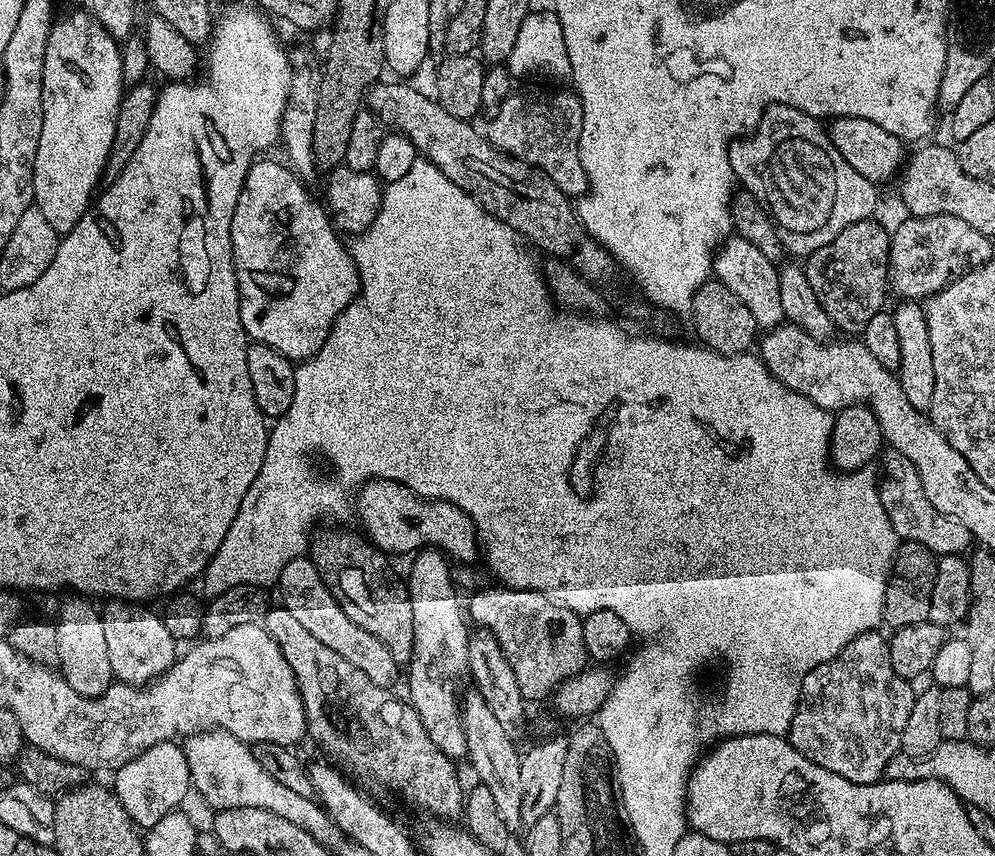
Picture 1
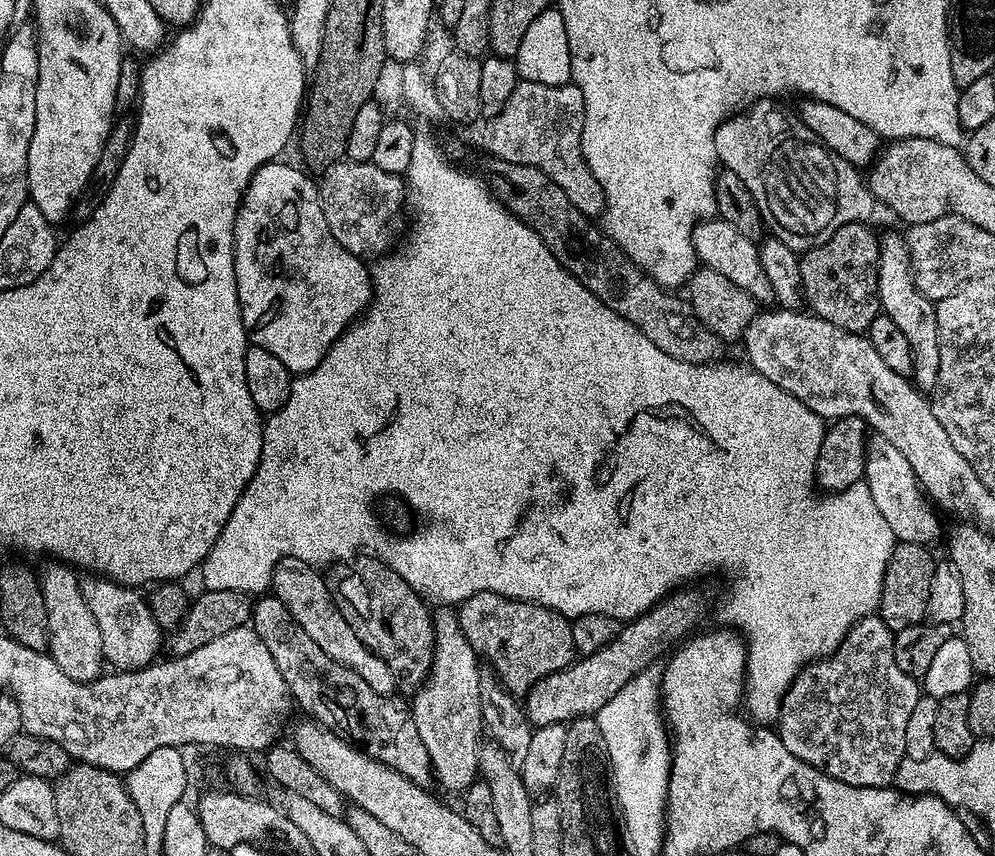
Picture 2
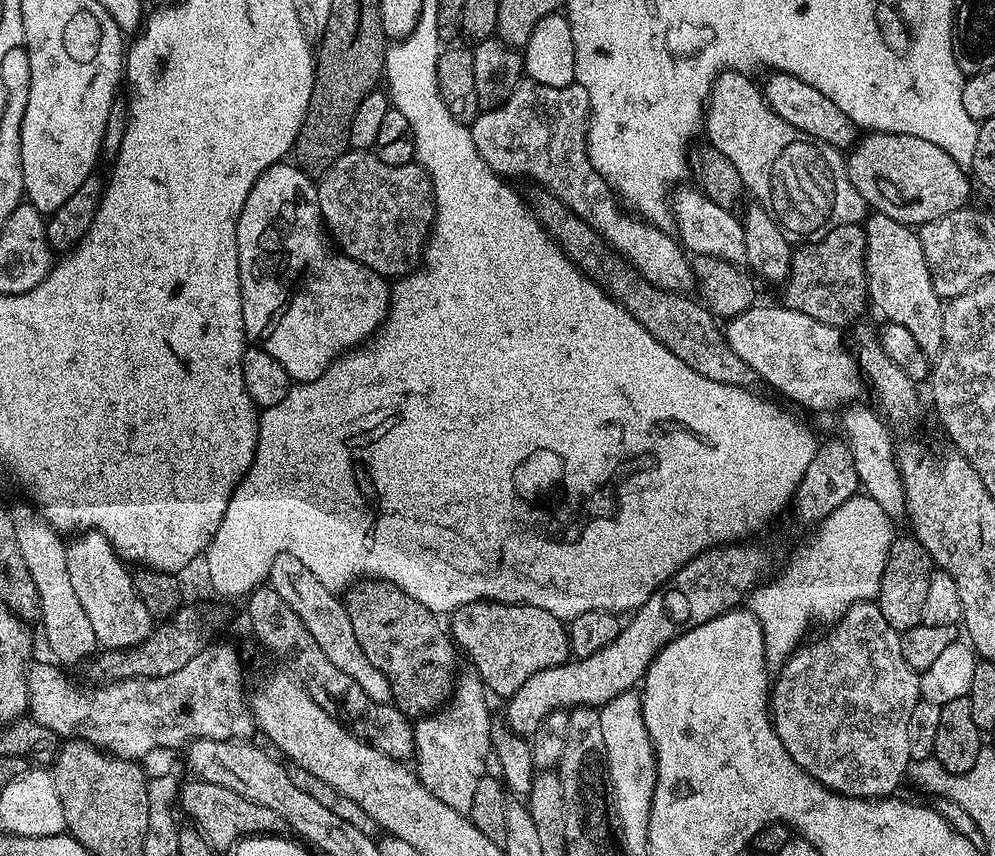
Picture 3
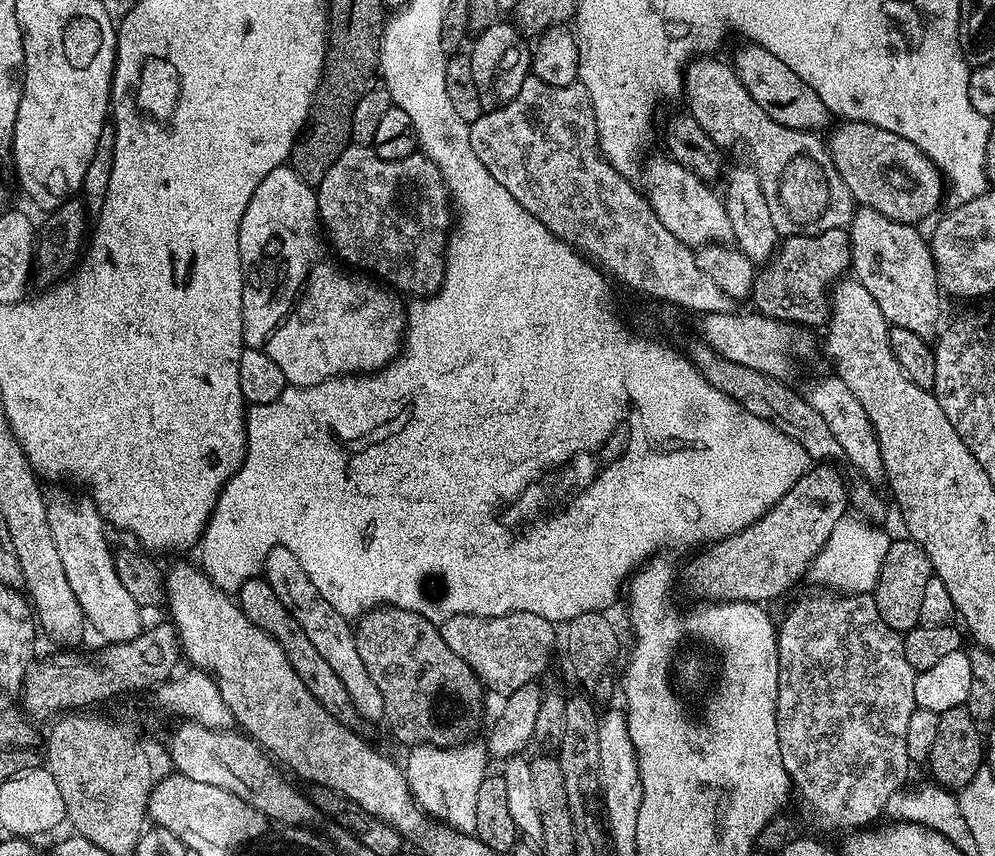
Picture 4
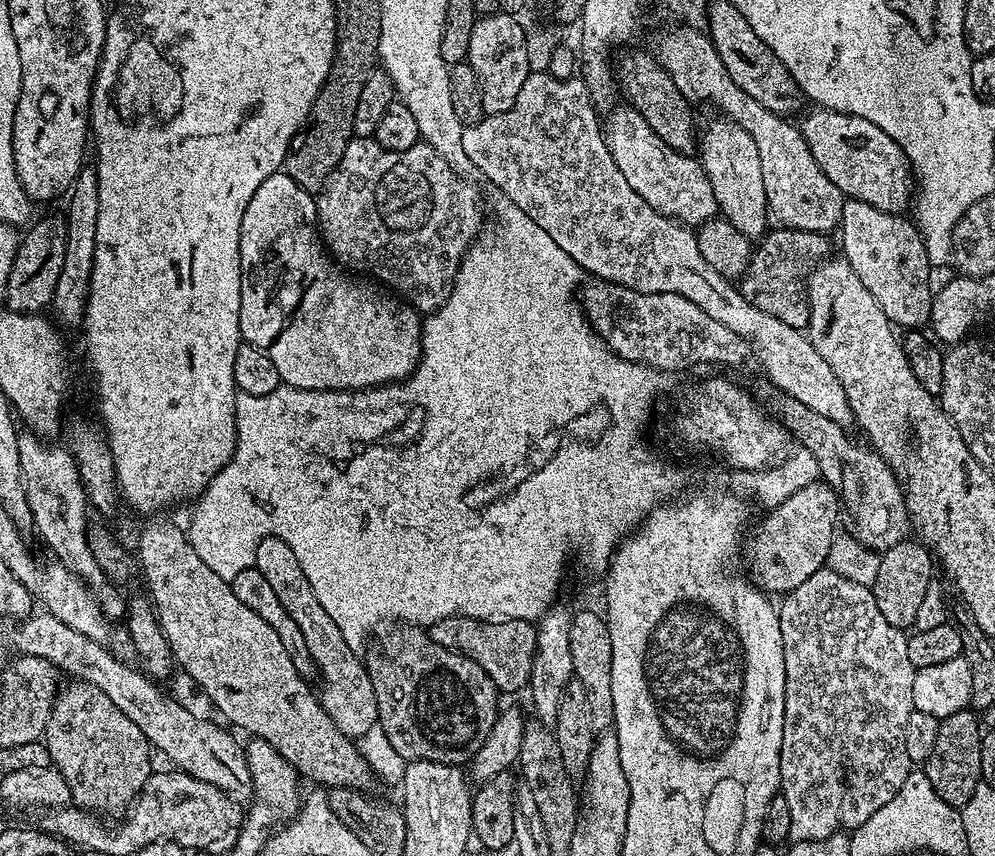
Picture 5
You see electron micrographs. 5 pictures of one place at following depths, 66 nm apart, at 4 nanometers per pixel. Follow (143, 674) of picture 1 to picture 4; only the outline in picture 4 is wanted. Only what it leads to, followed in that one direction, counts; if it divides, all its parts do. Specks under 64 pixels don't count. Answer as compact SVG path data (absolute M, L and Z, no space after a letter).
M64 496L61 500L47 501L48 525L54 538L54 547L58 550L58 559L62 561L62 570L66 570L66 582L70 582L70 590L74 590L74 598L78 598L78 606L82 606L84 619L101 636L101 641L110 644L130 642L140 635L145 627L142 609L133 596L118 582L118 572L112 562L113 551L104 537L106 521L100 515L91 499L71 500Z

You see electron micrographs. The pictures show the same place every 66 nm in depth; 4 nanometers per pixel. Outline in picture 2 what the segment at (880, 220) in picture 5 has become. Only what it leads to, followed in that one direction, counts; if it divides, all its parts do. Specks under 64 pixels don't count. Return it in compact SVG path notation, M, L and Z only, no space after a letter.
M896 232L880 236L880 269L878 270L878 298L883 315L892 319L910 341L910 352L914 354L914 370L911 379L921 392L928 394L938 382L940 347L938 346L938 318L936 305L918 290L912 277L912 263L908 253L908 241Z

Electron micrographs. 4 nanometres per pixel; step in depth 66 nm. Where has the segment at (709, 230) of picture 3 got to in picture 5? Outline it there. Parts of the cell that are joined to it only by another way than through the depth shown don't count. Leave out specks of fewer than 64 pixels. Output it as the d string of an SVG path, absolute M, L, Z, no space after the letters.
M631 106L623 107L616 108L609 114L608 124L606 120L608 149L614 158L614 166L618 166L618 170L622 170L622 178L626 178L626 182L630 182L631 188L640 197L646 198L646 202L650 202L650 206L654 206L656 212L670 216L672 219L680 221L681 224L699 226L707 220L713 219L718 212L714 198L714 186L710 186L710 178L706 178L699 159L695 155L679 152L666 146L666 142L662 142L662 138L658 138L658 134L654 134L654 130L650 130L650 126L646 126L646 118L642 118L642 114L638 114Z

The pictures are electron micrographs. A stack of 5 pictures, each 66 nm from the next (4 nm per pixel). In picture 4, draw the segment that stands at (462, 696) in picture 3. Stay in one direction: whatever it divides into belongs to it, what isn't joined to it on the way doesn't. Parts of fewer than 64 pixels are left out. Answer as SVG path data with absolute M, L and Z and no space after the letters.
M465 742L457 744L455 748L439 748L433 744L417 744L411 749L408 761L403 761L404 777L412 791L416 805L424 812L425 816L448 825L455 832L475 833L478 822L478 790L482 786L484 777L489 775L490 757L487 743Z

